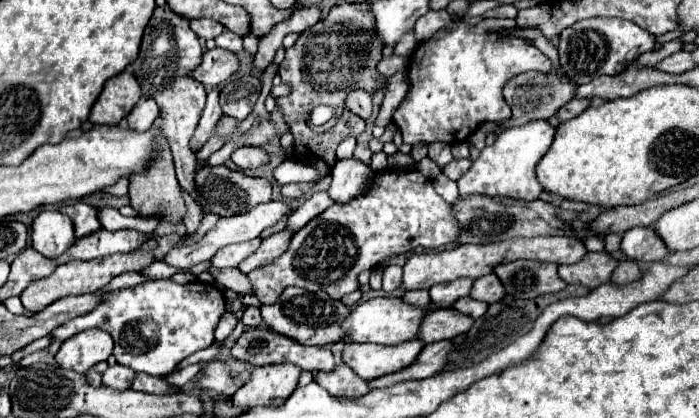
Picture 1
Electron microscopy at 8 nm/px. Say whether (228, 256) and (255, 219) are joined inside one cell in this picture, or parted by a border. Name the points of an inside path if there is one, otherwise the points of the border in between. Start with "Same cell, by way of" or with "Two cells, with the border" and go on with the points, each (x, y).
Two cells, with the border (211, 260), (223, 247), (226, 247), (227, 245), (242, 243), (260, 237)

